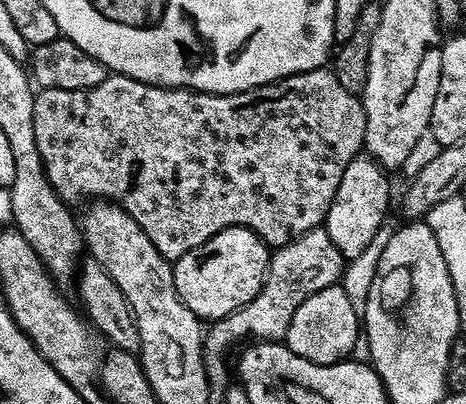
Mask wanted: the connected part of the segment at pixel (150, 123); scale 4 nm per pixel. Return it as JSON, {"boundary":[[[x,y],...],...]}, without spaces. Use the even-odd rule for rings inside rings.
{"boundary":[[[320,69],[302,71],[275,83],[266,83],[248,91],[238,91],[228,95],[214,95],[208,91],[189,91],[185,87],[159,87],[155,83],[143,83],[128,75],[108,74],[101,85],[93,89],[49,89],[42,88],[36,94],[33,105],[33,133],[37,136],[37,151],[41,153],[41,161],[45,165],[45,173],[49,177],[49,185],[68,205],[86,204],[88,201],[106,201],[116,203],[141,229],[145,229],[145,237],[153,241],[157,253],[161,253],[168,261],[181,258],[189,249],[197,249],[197,245],[205,245],[209,237],[221,233],[230,227],[244,227],[257,233],[268,248],[284,247],[294,239],[300,239],[314,227],[320,226],[327,218],[327,210],[335,200],[337,185],[341,185],[341,177],[345,169],[349,169],[349,161],[360,158],[365,141],[365,109],[360,96],[349,93],[349,89],[337,81],[334,70]]]}

